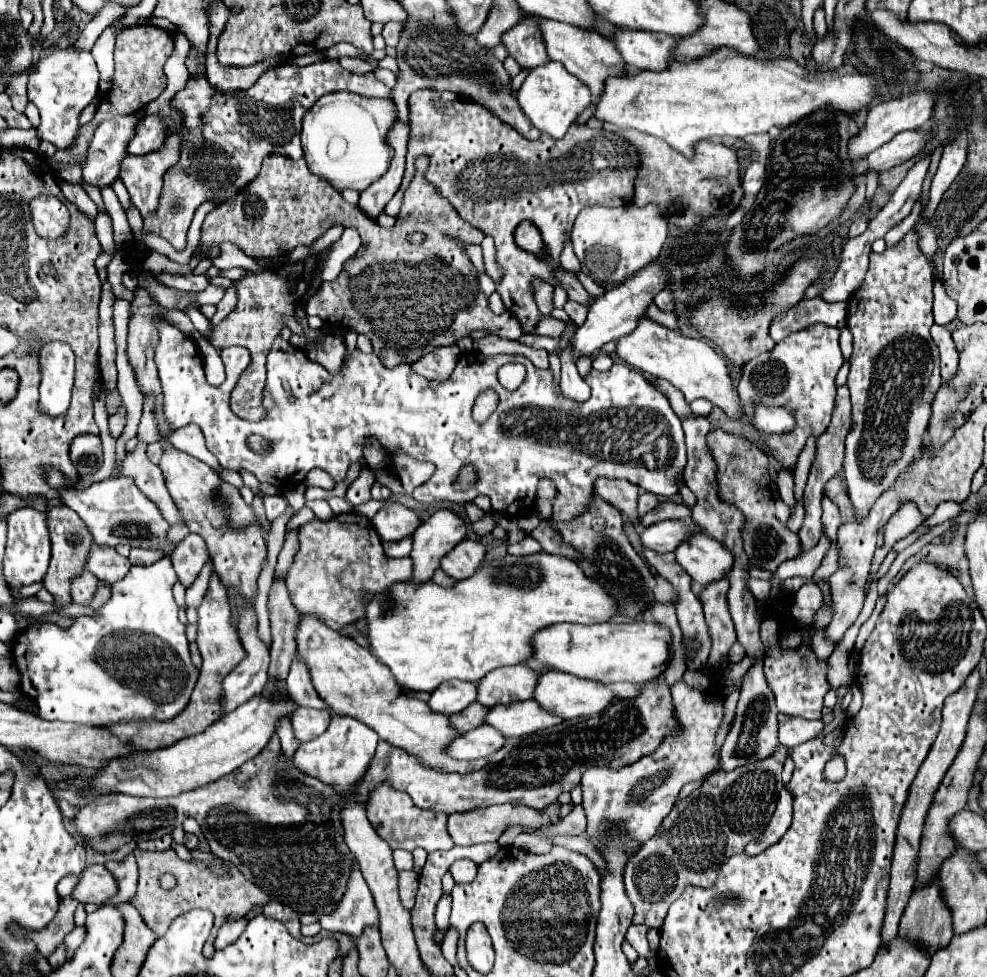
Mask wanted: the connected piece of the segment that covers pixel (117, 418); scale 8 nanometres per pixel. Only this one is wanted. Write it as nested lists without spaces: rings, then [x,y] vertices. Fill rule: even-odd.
[[[119,406],[119,412],[109,418],[109,430],[111,430],[113,438],[119,438],[119,434],[123,432],[123,428],[125,428],[125,416],[127,416],[125,406]]]

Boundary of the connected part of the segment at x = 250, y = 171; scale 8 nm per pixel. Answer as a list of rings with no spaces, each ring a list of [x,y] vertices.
[[[323,60],[323,62],[315,62],[311,66],[275,66],[271,70],[267,70],[253,88],[249,90],[237,90],[237,92],[215,92],[207,78],[205,78],[205,70],[201,68],[201,74],[197,78],[189,78],[187,86],[175,94],[173,98],[173,106],[181,112],[185,112],[183,122],[179,122],[179,134],[183,140],[181,146],[181,160],[165,172],[163,176],[163,192],[161,192],[161,200],[159,200],[159,210],[153,216],[145,218],[145,228],[147,232],[159,234],[165,240],[169,240],[173,246],[177,242],[177,250],[183,250],[185,246],[185,238],[187,238],[187,230],[191,226],[193,214],[199,208],[201,202],[205,200],[217,200],[217,202],[225,202],[233,196],[237,196],[249,182],[251,178],[255,178],[261,170],[261,162],[265,156],[269,154],[283,154],[289,156],[293,160],[299,160],[303,156],[303,148],[301,148],[301,120],[303,114],[307,110],[311,110],[311,106],[315,104],[317,98],[321,98],[323,94],[329,92],[355,92],[367,98],[387,98],[387,86],[383,82],[379,82],[373,72],[369,74],[351,74],[349,70],[341,68],[339,60]]]

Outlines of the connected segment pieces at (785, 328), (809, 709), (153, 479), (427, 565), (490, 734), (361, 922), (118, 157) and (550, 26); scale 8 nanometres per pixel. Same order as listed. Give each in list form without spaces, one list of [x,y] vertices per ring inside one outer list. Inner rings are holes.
[[[821,298],[801,300],[797,306],[787,310],[785,316],[777,318],[771,324],[769,336],[775,342],[781,342],[791,332],[803,330],[803,328],[807,328],[811,324],[817,324],[817,322],[827,324],[827,326],[843,328],[847,322],[847,312],[847,302],[825,302]]]
[[[799,646],[797,650],[773,648],[771,654],[765,658],[765,678],[775,694],[779,712],[807,720],[819,720],[823,708],[823,696],[829,692],[825,670],[827,662],[819,662],[813,650],[807,646]]]
[[[139,442],[133,452],[125,454],[125,458],[119,466],[119,474],[131,476],[135,480],[135,484],[139,486],[139,490],[159,506],[161,514],[165,516],[165,520],[169,524],[175,524],[181,520],[181,514],[165,488],[165,480],[163,480],[159,466],[155,466],[147,458],[147,444],[145,442]]]
[[[439,510],[423,522],[423,526],[413,534],[413,576],[407,582],[415,586],[429,582],[433,572],[439,568],[441,558],[465,538],[465,530],[467,524],[451,510]]]
[[[483,724],[475,730],[465,732],[463,736],[455,738],[451,742],[451,746],[447,748],[447,754],[453,758],[461,758],[461,760],[477,760],[477,758],[495,754],[495,750],[499,750],[505,742],[507,742],[507,738],[503,738],[503,734],[499,734],[499,730]]]
[[[359,868],[351,872],[347,892],[337,910],[321,916],[319,924],[327,932],[341,932],[351,938],[359,938],[369,926],[379,928],[379,912]]]
[[[117,116],[97,128],[87,160],[83,162],[85,184],[101,190],[119,178],[121,162],[129,154],[127,142],[131,142],[131,134],[135,132],[137,124],[139,118],[135,116]]]
[[[537,18],[537,22],[539,22],[543,38],[547,42],[549,58],[561,62],[571,74],[575,74],[579,80],[583,80],[589,86],[595,100],[603,92],[603,86],[605,86],[607,78],[627,74],[627,70],[623,70],[623,60],[619,58],[619,50],[615,50],[615,46],[611,46],[611,40],[603,38],[601,34],[587,32],[587,30],[577,28],[577,26],[547,20],[547,18]]]

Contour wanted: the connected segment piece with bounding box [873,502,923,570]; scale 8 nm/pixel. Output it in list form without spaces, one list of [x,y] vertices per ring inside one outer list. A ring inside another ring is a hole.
[[[903,504],[893,516],[891,520],[885,524],[885,530],[883,530],[883,538],[885,538],[885,546],[879,548],[875,552],[875,558],[873,558],[873,570],[879,568],[879,564],[883,562],[883,558],[887,556],[887,552],[893,548],[893,544],[901,538],[905,538],[907,534],[911,534],[919,524],[923,522],[923,516],[921,512],[911,504]]]

